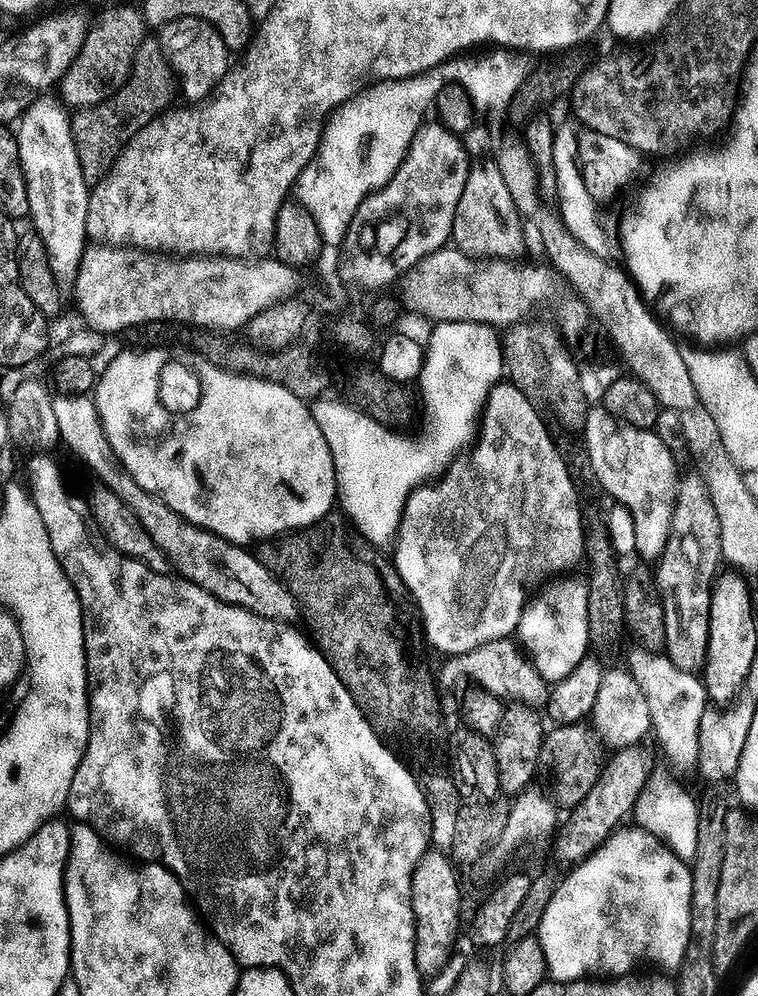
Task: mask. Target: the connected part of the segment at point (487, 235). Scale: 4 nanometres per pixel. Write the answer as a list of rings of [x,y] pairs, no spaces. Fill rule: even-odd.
[[[473,163],[468,178],[469,185],[476,186],[480,192],[467,194],[458,204],[458,226],[461,231],[455,233],[454,243],[457,246],[466,246],[468,252],[474,254],[474,258],[484,254],[502,254],[505,258],[522,256],[531,258],[544,236],[544,222],[540,218],[524,218],[516,212],[520,204],[515,198],[515,192],[508,188],[500,188],[496,180],[492,180],[492,172],[484,164]],[[484,242],[490,242],[490,246],[484,246]]]

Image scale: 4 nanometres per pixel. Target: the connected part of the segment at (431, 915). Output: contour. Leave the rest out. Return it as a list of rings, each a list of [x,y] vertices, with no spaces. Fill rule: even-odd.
[[[429,849],[416,865],[412,877],[414,878],[412,884],[410,880],[410,891],[416,918],[417,966],[421,975],[431,980],[441,974],[452,955],[450,948],[458,932],[456,925],[460,922],[464,890],[455,863],[447,851]]]

